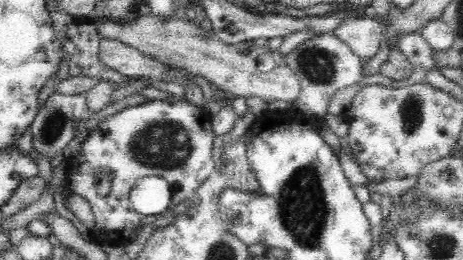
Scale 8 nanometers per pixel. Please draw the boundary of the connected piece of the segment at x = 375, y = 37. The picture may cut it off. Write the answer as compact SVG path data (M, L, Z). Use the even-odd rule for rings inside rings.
M352 17L344 20L332 33L360 58L361 76L369 75L365 65L378 53L384 39L380 21L375 17Z

